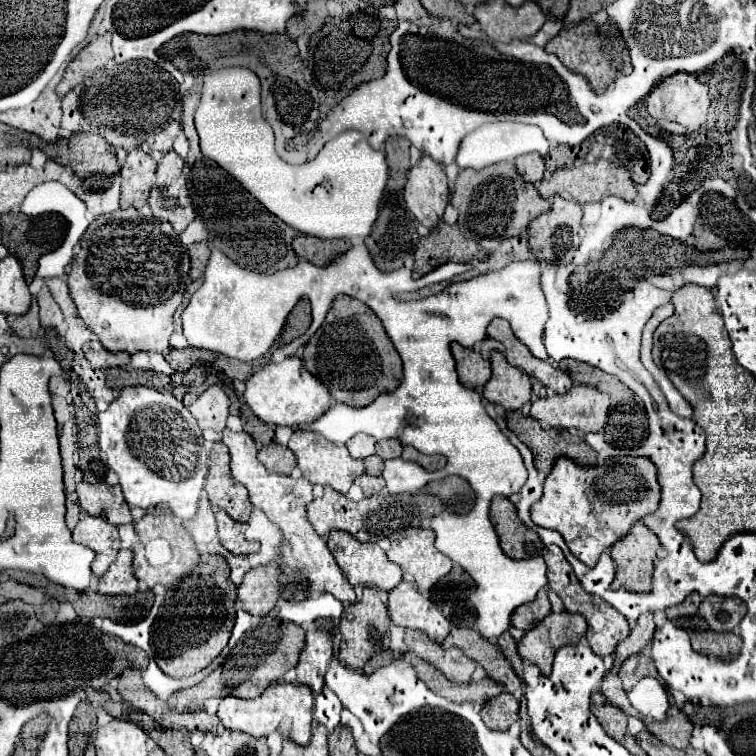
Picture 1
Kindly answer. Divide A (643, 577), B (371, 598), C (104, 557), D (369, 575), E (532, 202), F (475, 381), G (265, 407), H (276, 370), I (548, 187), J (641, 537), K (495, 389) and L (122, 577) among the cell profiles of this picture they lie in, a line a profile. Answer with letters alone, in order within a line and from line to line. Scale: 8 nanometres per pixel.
A J
B
C
D
E
F
G H
I
K
L

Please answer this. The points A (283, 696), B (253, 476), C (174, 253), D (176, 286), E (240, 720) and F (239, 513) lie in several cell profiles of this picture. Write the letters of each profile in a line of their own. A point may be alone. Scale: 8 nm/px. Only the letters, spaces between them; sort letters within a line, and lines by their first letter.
A E
B
C D
F

